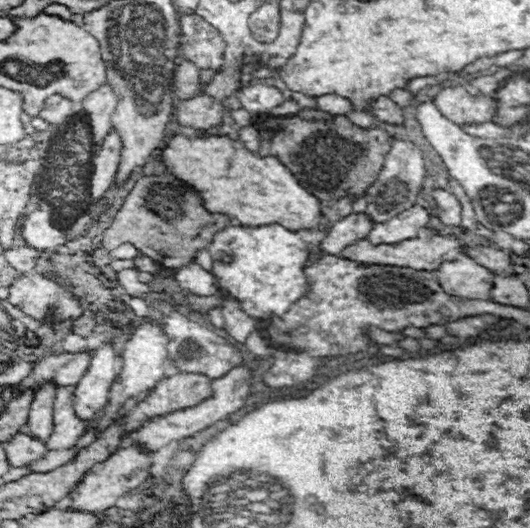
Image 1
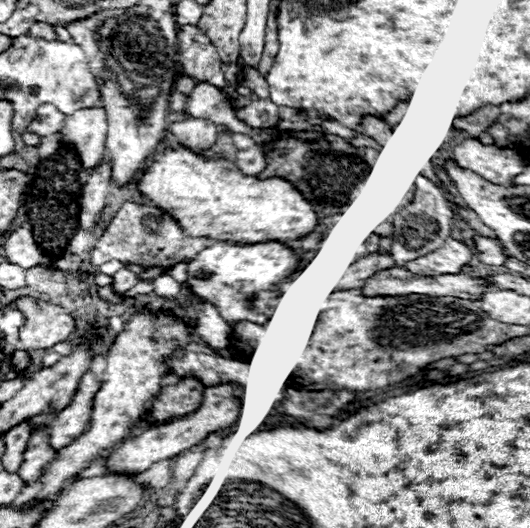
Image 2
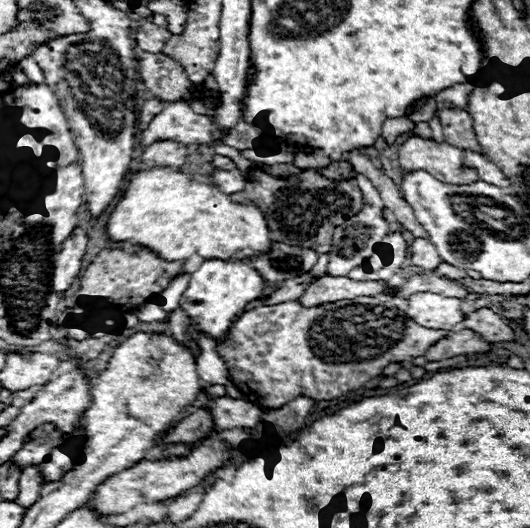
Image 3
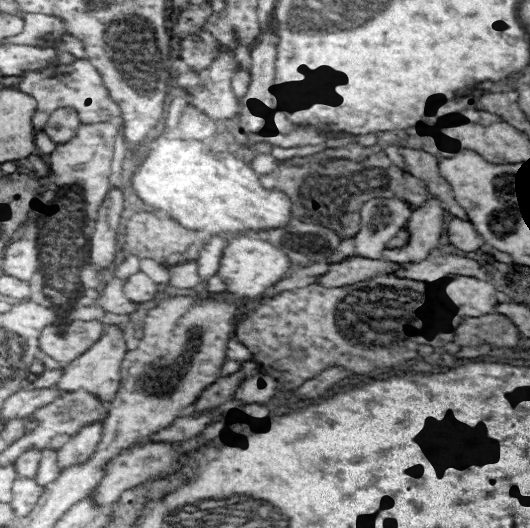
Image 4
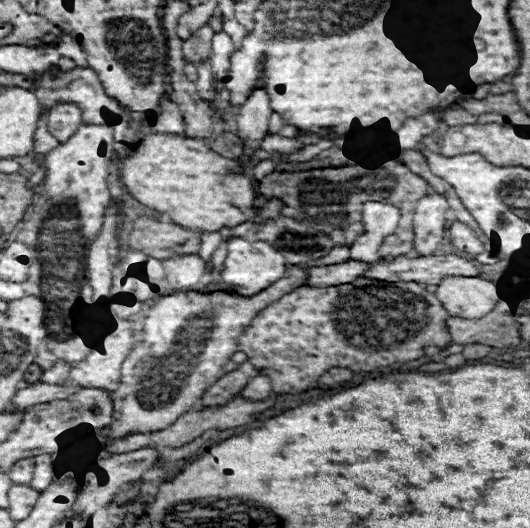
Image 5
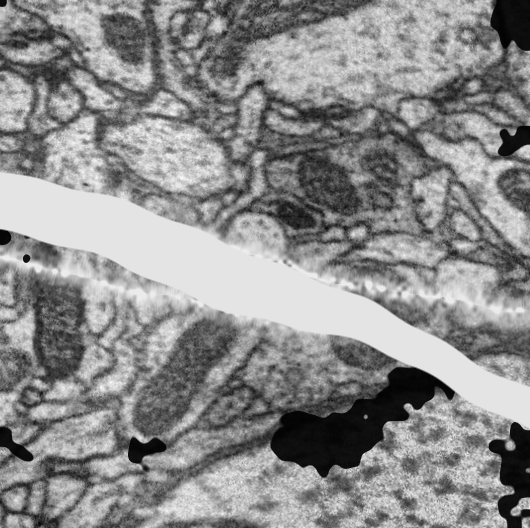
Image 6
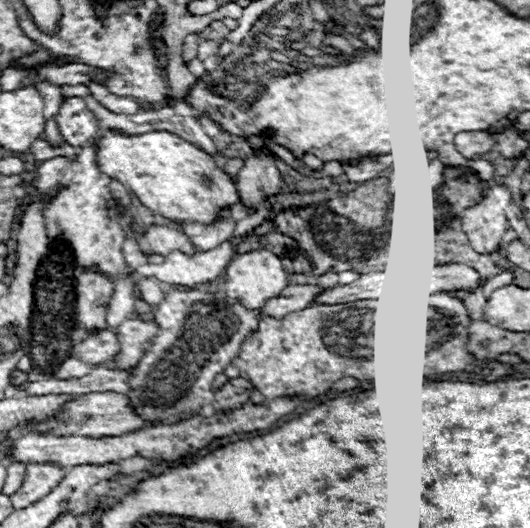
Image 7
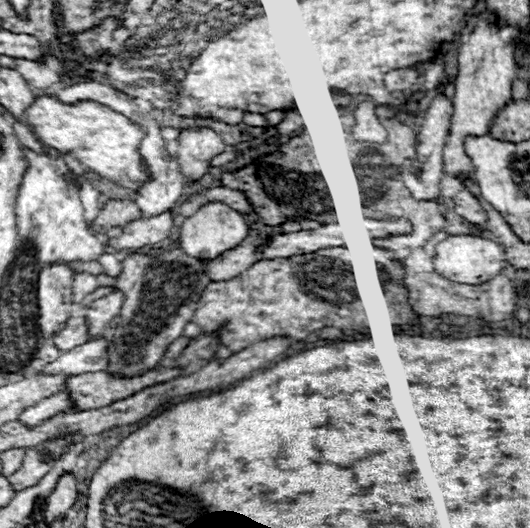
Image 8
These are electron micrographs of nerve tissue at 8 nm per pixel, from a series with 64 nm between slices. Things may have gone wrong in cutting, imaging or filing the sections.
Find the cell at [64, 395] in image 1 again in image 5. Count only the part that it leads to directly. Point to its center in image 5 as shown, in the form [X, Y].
[43, 475]

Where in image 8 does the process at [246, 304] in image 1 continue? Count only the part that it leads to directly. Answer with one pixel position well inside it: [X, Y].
[217, 228]

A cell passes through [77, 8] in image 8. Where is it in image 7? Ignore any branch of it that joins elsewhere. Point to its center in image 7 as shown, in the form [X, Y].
[209, 6]

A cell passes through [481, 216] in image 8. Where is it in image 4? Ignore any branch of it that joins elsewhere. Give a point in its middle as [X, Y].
[462, 236]

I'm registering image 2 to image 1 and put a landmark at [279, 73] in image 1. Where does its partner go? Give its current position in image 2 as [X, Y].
[266, 88]

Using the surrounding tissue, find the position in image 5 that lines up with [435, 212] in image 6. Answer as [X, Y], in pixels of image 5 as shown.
[436, 229]

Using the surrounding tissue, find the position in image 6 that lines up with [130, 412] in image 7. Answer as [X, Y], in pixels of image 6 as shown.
[134, 427]

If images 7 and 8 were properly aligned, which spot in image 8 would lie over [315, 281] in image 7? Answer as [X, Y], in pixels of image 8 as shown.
[278, 228]

